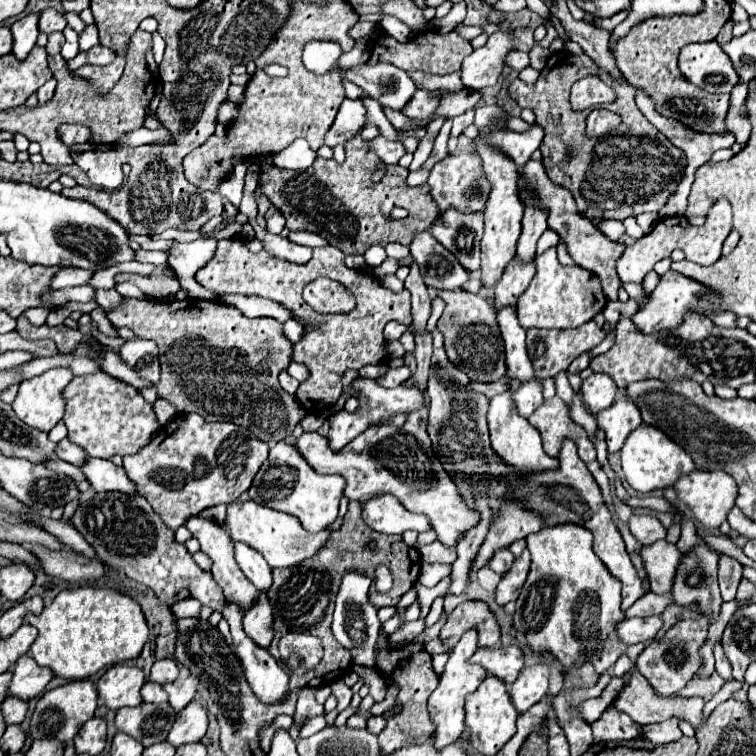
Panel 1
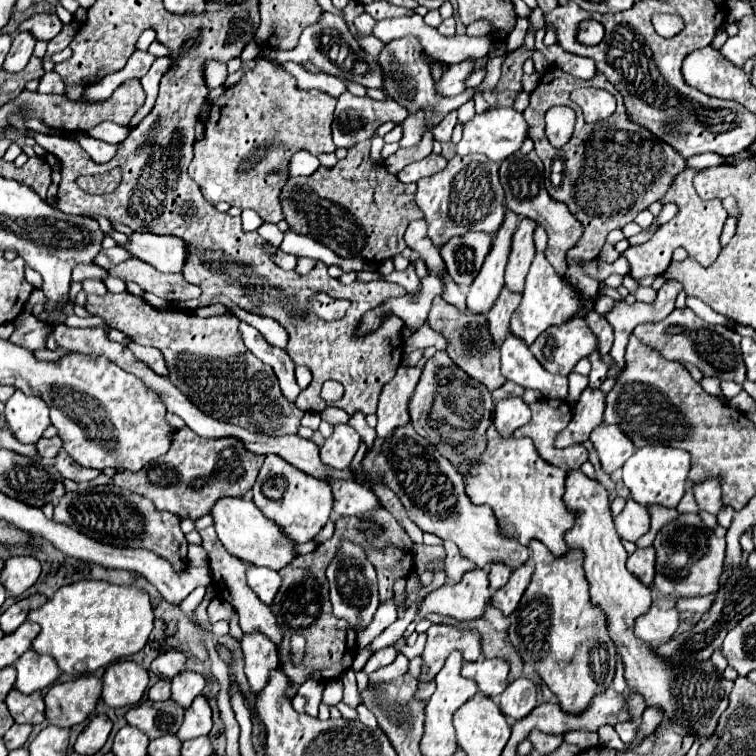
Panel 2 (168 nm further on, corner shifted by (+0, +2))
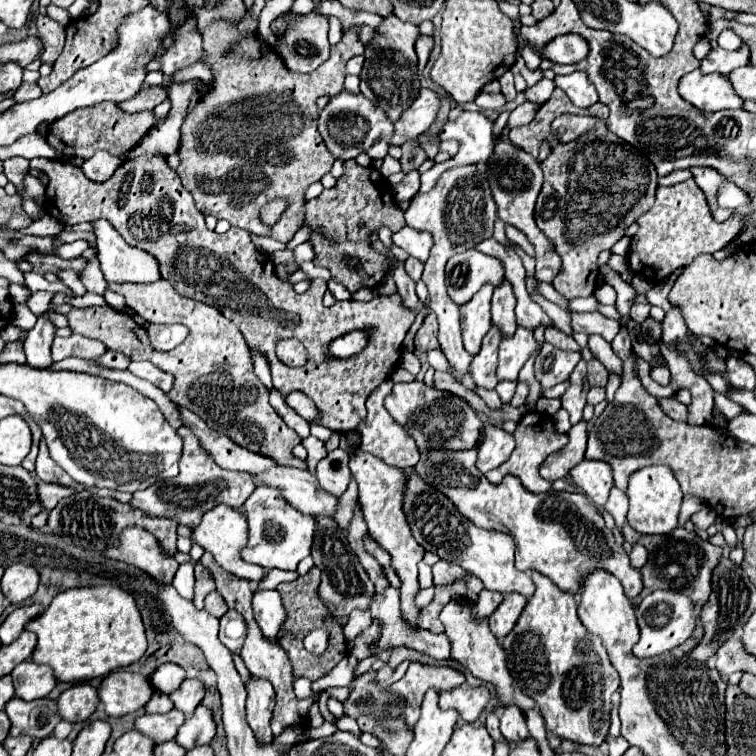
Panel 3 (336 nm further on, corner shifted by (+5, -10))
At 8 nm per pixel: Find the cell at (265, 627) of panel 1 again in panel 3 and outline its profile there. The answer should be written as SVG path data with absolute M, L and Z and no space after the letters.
M250 676L246 682L248 700L246 700L246 720L254 730L260 744L268 744L274 740L270 730L270 718L274 710L274 688L268 680L256 680Z

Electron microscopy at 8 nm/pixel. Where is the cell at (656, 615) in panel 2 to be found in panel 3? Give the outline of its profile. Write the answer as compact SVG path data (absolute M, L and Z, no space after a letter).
M656 590L640 602L640 606L636 608L636 616L638 616L638 626L640 626L640 640L634 646L634 654L636 658L652 658L680 646L686 638L690 638L696 626L698 608L686 596L678 592Z

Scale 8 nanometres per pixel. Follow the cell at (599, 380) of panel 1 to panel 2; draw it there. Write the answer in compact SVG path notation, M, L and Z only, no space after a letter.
M585 388L585 392L581 394L581 398L573 410L571 424L563 432L559 432L553 446L569 448L573 444L587 442L591 430L601 424L603 410L605 410L605 394L601 390Z

